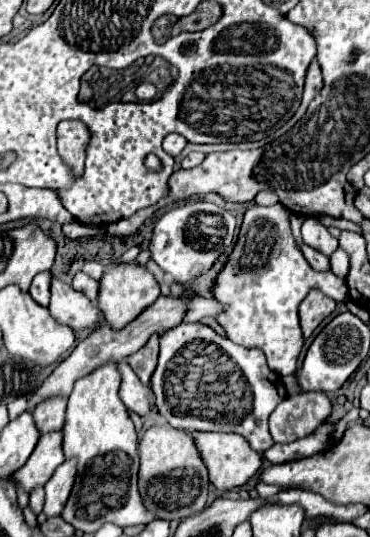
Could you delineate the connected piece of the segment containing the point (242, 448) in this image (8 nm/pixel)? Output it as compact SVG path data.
M191 432L187 434L193 438L207 470L209 470L209 480L215 484L219 490L229 490L235 486L243 486L251 476L255 476L261 468L261 456L251 450L247 440L239 434L223 434L223 432Z

